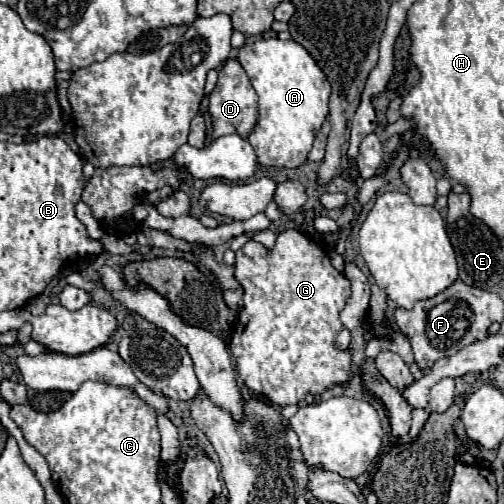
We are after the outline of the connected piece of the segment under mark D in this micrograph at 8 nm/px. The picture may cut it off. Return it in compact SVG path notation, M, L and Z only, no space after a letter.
M228 59L222 65L220 75L218 75L218 85L210 93L208 113L210 113L210 121L212 121L210 139L218 139L218 137L230 135L230 133L236 133L246 139L252 133L252 129L258 121L258 97L256 97L256 91L252 87L246 71L238 63L238 59Z

